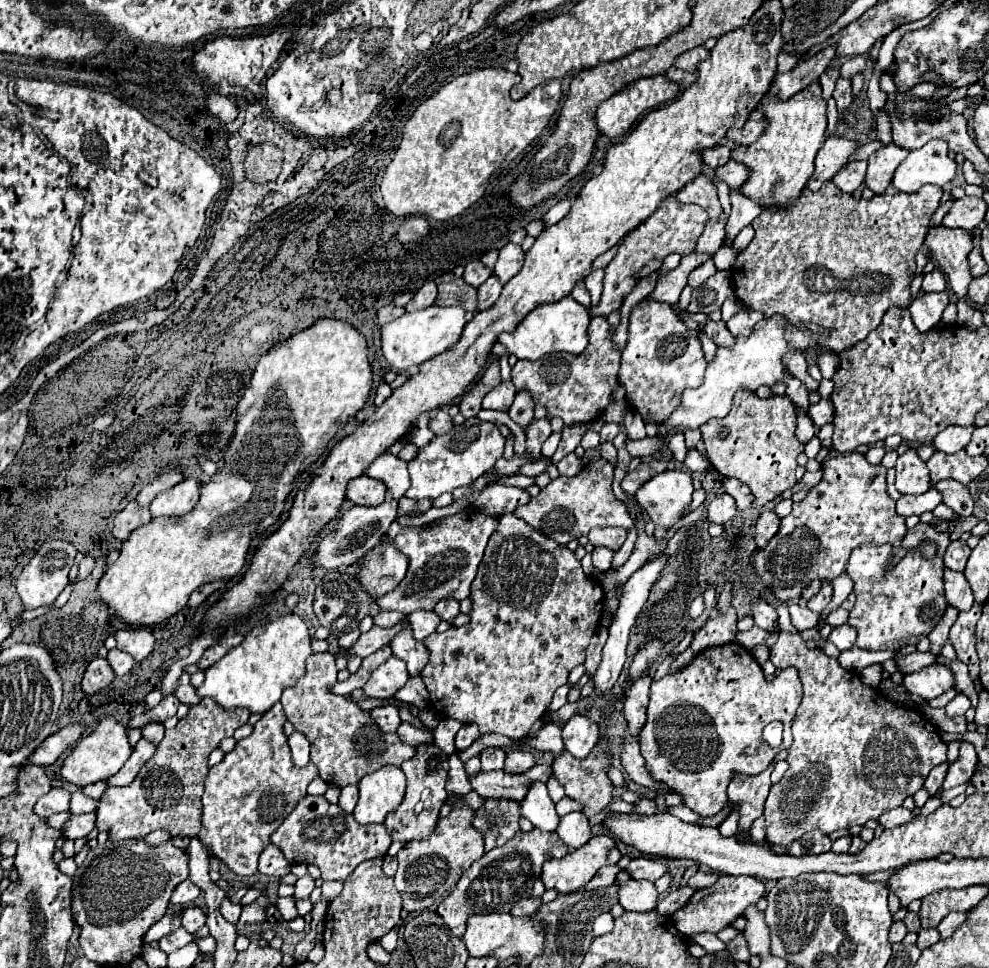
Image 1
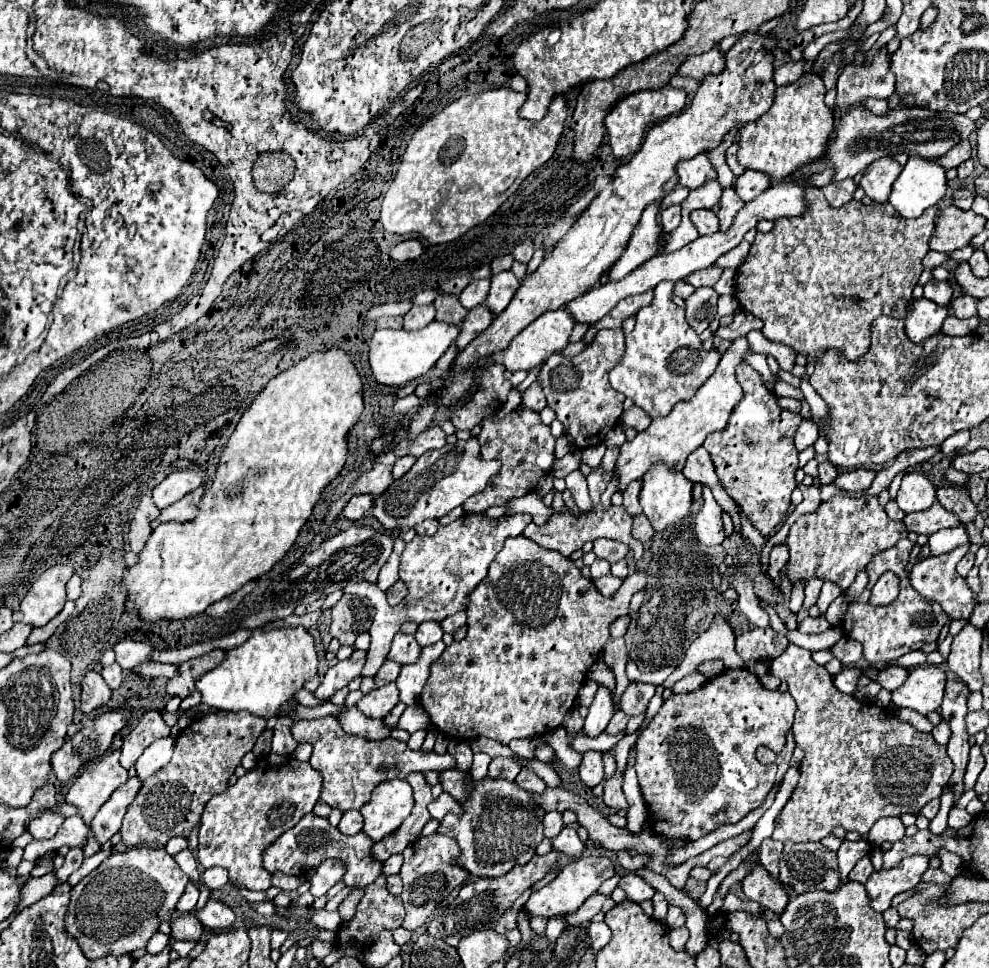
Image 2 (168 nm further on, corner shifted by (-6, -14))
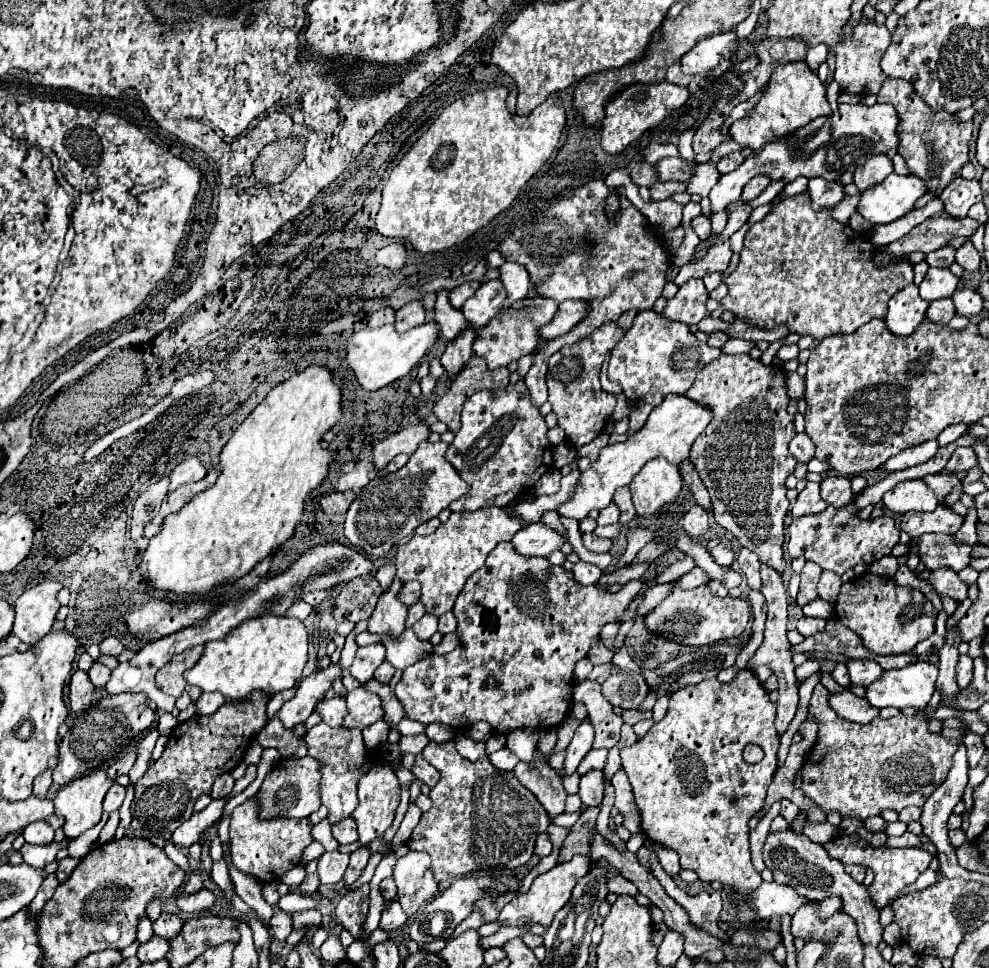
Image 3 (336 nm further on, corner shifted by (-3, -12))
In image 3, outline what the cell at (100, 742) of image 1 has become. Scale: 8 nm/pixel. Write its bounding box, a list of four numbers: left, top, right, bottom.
[54,770,112,838]

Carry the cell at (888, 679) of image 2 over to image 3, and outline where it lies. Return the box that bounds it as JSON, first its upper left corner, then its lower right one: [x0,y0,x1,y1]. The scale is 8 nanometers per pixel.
[846,658,884,686]

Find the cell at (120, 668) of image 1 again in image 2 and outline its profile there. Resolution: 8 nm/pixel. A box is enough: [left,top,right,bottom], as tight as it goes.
[101,664,123,688]

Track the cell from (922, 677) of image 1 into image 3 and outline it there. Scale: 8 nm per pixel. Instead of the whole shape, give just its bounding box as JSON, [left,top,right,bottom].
[866,662,936,708]

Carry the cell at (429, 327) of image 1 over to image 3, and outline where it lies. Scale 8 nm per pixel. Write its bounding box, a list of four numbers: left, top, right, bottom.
[344,322,438,390]

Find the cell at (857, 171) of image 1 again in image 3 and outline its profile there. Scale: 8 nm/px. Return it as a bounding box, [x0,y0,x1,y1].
[808,178,844,210]

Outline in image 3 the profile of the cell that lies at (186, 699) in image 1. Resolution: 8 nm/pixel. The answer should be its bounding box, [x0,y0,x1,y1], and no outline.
[158,712,178,735]

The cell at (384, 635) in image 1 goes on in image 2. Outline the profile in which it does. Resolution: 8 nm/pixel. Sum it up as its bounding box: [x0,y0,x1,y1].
[315,650,367,698]

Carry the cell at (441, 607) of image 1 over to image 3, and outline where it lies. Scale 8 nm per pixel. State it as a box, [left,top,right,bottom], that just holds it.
[438,612,456,634]

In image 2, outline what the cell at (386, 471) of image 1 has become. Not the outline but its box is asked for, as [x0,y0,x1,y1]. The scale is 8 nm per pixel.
[349,462,395,496]

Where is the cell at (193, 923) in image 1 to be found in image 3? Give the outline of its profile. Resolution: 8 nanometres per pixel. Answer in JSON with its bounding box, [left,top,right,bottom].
[152,912,184,940]

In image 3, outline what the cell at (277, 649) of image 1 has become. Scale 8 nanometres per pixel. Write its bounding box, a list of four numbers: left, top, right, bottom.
[184,616,308,700]

